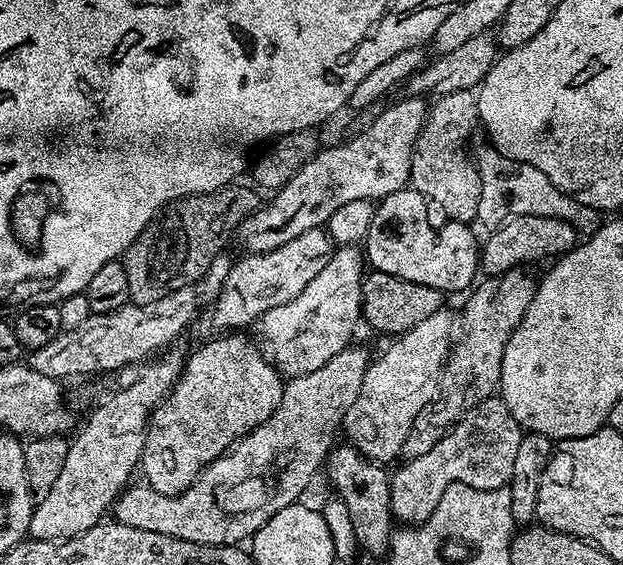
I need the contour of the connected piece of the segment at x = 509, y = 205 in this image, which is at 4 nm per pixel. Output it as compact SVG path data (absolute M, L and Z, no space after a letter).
M480 136L474 142L474 161L480 172L482 196L478 200L476 218L487 228L501 226L518 216L554 216L554 220L566 220L576 229L577 235L587 236L598 232L606 218L603 213L586 204L578 204L578 200L571 198L566 192L553 184L546 172L538 172L525 162L510 160L494 148L487 137Z

